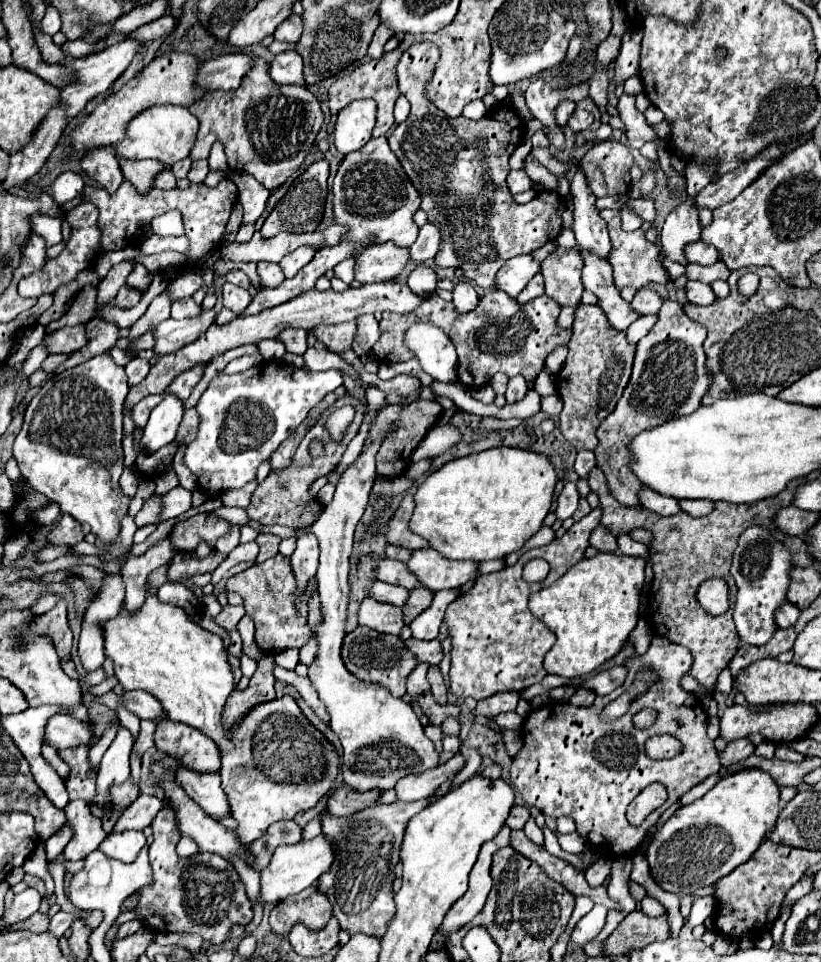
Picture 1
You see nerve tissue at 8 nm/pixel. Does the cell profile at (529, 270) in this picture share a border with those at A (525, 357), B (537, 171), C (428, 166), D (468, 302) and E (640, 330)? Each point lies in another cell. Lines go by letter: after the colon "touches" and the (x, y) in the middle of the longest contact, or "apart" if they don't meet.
A: touches (505, 292)
B: apart
C: touches (504, 262)
D: apart
E: apart

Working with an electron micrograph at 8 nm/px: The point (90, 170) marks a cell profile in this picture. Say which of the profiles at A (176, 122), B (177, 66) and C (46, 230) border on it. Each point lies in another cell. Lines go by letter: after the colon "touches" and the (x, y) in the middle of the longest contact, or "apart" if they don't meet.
A: touches (115, 153)
B: touches (100, 146)
C: apart

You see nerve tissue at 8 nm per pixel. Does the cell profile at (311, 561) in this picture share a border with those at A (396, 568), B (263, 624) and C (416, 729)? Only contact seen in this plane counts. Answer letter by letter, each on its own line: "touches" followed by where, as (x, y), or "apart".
A: apart
B: touches (296, 580)
C: touches (318, 550)

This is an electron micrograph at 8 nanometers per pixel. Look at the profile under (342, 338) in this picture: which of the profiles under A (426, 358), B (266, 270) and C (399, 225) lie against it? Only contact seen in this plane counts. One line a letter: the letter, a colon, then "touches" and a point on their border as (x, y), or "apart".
A: apart
B: apart
C: apart

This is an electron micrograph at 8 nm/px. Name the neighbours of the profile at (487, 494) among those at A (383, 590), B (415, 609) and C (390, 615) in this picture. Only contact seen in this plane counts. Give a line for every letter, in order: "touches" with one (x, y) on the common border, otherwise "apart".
A: apart
B: apart
C: apart

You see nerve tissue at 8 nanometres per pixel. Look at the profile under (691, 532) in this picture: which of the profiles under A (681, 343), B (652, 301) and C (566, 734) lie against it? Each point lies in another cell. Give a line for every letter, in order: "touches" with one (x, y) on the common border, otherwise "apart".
A: touches (611, 493)
B: apart
C: touches (679, 644)

